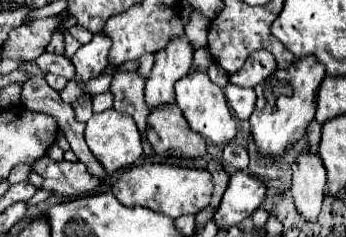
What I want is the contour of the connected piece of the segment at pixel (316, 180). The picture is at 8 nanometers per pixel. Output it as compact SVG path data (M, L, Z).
M300 153L292 165L292 197L298 213L306 221L314 221L322 207L326 187L326 169L318 153Z

